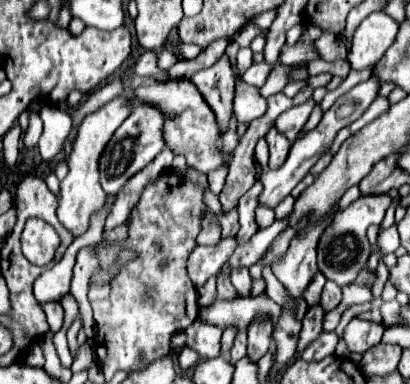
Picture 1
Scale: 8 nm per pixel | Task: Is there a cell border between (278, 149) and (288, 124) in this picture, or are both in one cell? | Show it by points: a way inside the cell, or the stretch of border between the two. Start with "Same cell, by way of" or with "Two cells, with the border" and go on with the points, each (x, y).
Two cells, with the border (275, 125), (279, 129), (279, 132), (281, 132), (283, 136), (286, 136), (292, 143)

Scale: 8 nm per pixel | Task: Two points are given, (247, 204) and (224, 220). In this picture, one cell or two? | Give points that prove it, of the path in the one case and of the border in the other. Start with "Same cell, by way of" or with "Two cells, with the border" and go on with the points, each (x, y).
Two cells, with the border (235, 238), (240, 229), (239, 213), (237, 211), (237, 207)

